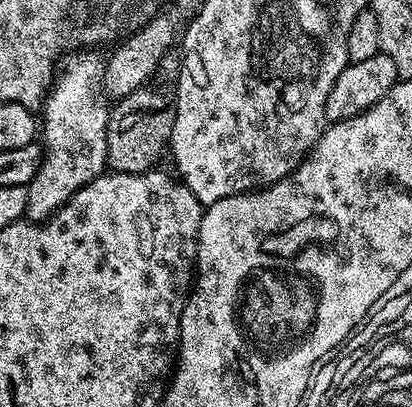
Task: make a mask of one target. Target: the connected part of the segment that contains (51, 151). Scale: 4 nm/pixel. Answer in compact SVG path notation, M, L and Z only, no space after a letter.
M76 51L67 56L40 106L40 144L44 156L35 177L25 187L25 216L31 221L47 221L76 191L107 172L106 124L110 109L100 92L104 61L94 53L97 52Z

